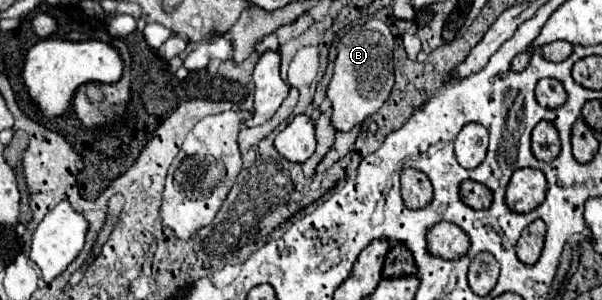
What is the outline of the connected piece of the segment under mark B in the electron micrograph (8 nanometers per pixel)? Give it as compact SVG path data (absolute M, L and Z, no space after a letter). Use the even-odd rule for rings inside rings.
M367 20L343 34L337 44L333 78L327 88L333 106L331 124L341 132L349 132L357 124L363 124L365 118L373 116L385 104L393 88L393 34L385 22Z

